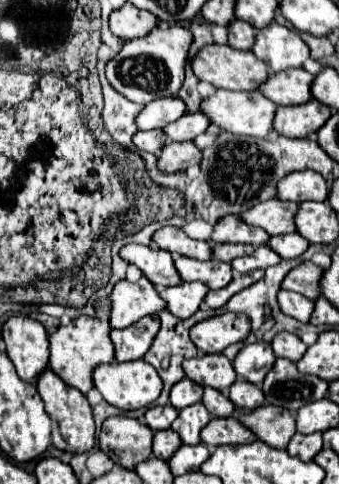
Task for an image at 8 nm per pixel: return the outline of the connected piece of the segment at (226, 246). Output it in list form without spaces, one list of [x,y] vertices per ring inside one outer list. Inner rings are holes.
[[[217,243],[213,247],[213,257],[219,259],[219,261],[225,261],[225,263],[231,263],[233,259],[237,257],[243,257],[243,255],[251,255],[255,251],[253,245],[235,245],[235,243]]]

